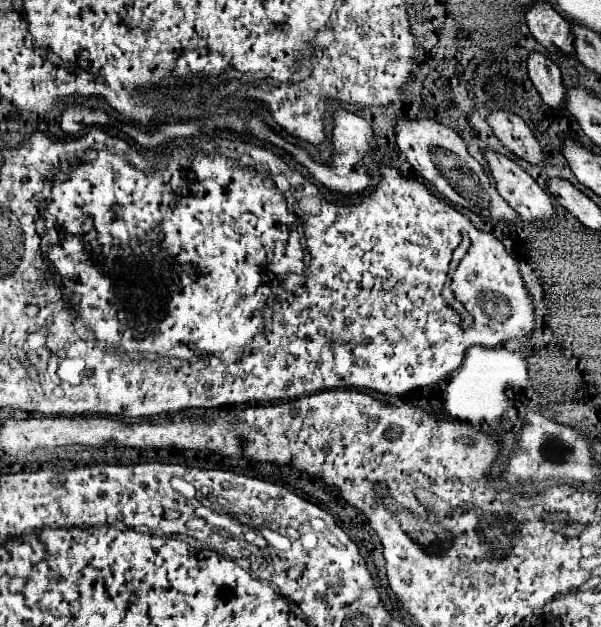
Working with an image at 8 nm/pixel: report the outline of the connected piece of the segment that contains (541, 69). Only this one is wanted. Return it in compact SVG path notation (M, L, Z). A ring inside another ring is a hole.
M531 51L527 57L527 69L529 69L529 79L533 81L535 89L541 93L541 99L553 109L563 107L565 89L561 83L559 67L547 55Z

